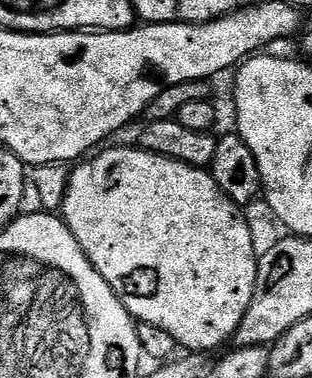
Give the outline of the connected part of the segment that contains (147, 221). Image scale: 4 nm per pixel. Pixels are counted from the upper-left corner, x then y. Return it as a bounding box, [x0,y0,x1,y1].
[62,144,258,355]

